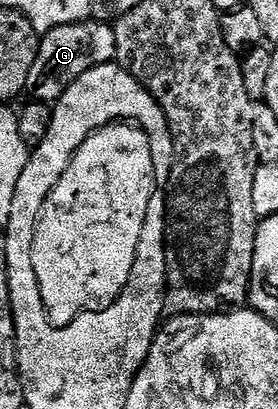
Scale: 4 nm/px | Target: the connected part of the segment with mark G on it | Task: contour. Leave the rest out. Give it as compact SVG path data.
M85 20L54 28L40 40L38 60L30 72L28 90L37 102L55 103L90 68L113 61L116 57L116 31L107 22Z

